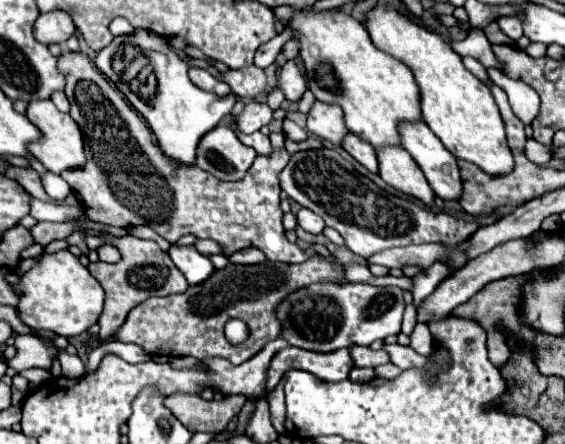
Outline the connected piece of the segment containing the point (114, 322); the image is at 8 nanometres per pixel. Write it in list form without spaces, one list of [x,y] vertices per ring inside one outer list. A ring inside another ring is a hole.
[[[127,235],[127,237],[117,239],[117,249],[121,251],[119,263],[103,263],[103,261],[89,263],[91,275],[105,289],[105,309],[103,309],[101,317],[97,319],[101,339],[109,339],[123,325],[127,313],[135,305],[145,301],[147,297],[153,297],[153,295],[163,297],[163,295],[183,293],[189,287],[189,283],[185,281],[185,275],[173,265],[171,257],[165,251],[161,251],[155,241],[145,241],[145,239]],[[149,265],[153,269],[147,269]]]

